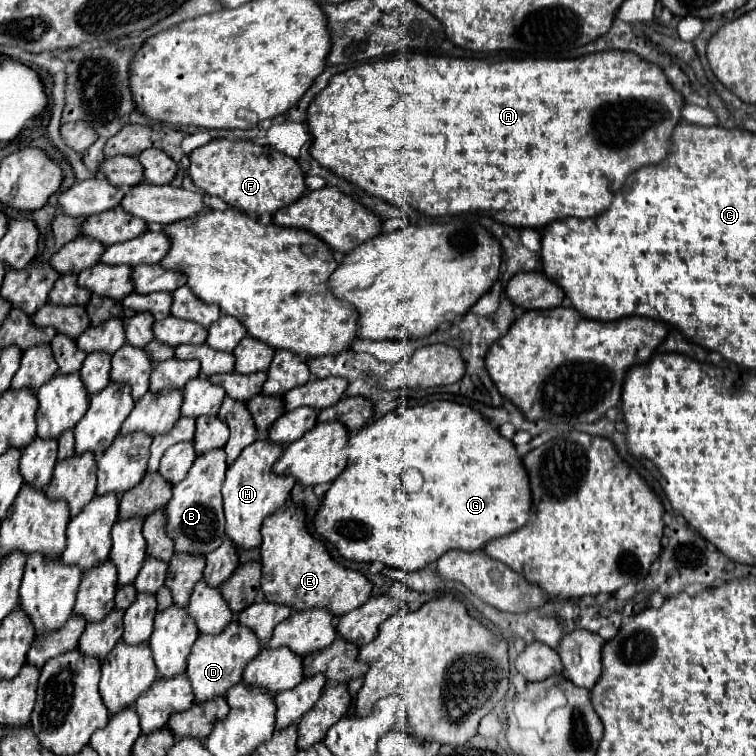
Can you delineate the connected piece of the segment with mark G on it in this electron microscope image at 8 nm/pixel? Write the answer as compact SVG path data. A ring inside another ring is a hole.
M430 401L418 407L398 407L386 417L364 425L348 439L344 451L348 463L326 491L314 517L314 529L348 561L380 561L388 567L418 571L436 563L438 557L450 549L482 549L484 543L516 531L530 517L528 475L512 441L500 437L500 433L468 405ZM408 471L422 475L420 487L410 487L410 477L402 477L402 473Z

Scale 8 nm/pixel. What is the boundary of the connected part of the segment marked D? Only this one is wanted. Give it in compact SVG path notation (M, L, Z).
M232 621L220 635L200 635L198 641L192 647L192 653L188 657L188 669L186 675L194 689L194 701L196 703L208 703L216 697L226 697L226 691L234 687L242 679L242 673L246 665L260 655L260 641L258 637L248 629L240 627L236 621Z

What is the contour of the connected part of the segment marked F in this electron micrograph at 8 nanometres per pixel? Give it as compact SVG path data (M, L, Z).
M214 139L196 149L188 159L188 175L196 189L210 197L220 197L232 209L250 217L272 215L306 193L304 173L292 157L250 141Z

